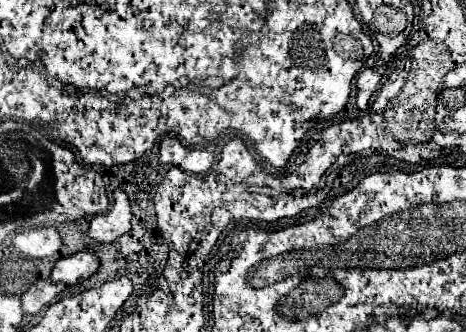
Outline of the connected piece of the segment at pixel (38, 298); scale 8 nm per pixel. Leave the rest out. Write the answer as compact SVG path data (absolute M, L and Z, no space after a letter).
M39 281L23 295L23 311L25 313L39 313L45 305L53 303L55 297L59 297L67 289L65 283L51 283L51 281Z

